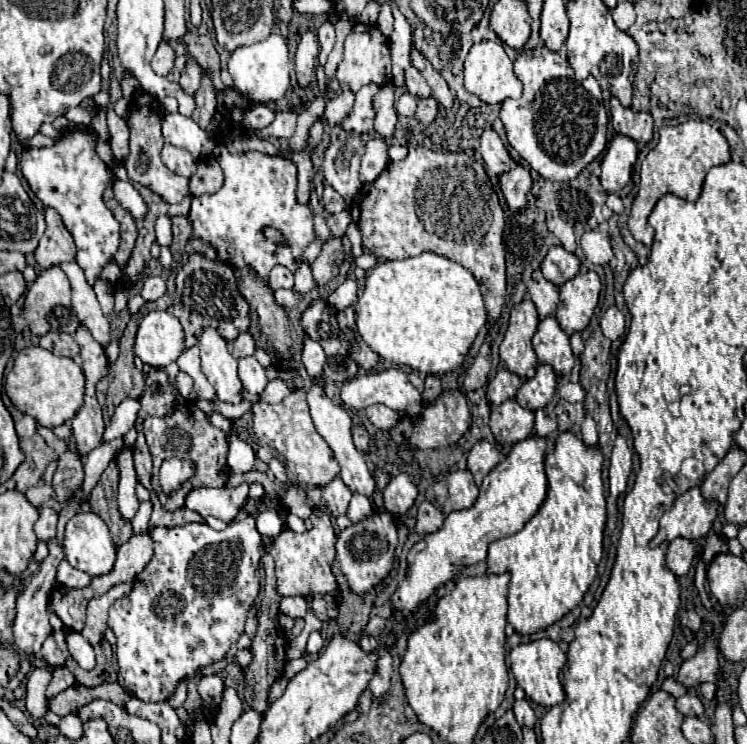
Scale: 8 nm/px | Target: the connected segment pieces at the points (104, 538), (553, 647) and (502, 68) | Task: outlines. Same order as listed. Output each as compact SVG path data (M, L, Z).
M94 512L72 516L64 532L64 554L74 568L90 576L110 572L116 560L116 548L104 520Z
M542 638L542 640L530 642L530 644L520 644L518 648L514 648L510 652L510 670L512 670L518 686L526 692L526 696L532 702L546 706L546 708L556 706L566 698L564 686L560 682L560 670L564 668L564 664L566 664L566 654L550 638Z
M482 40L474 44L464 60L464 88L486 104L500 104L506 98L522 96L522 82L512 72L512 60L506 56L502 44Z

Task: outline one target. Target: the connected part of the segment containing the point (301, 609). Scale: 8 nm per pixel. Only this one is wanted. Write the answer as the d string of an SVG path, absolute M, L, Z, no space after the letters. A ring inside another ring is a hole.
M294 596L294 598L282 598L280 602L280 610L290 616L290 618L304 618L306 610L308 610L308 604L302 596Z

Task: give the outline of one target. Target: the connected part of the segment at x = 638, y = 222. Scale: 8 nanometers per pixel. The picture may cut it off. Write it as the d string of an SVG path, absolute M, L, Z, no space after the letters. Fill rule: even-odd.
M688 120L688 122L682 122L674 128L662 128L656 148L650 150L642 162L640 192L634 198L632 212L628 218L628 228L630 228L632 236L642 244L652 246L654 230L648 224L648 216L650 216L652 208L656 206L656 202L668 192L674 192L674 196L694 202L700 196L706 172L712 166L726 164L726 162L730 162L728 140L724 138L724 134L720 130L712 128L708 122Z

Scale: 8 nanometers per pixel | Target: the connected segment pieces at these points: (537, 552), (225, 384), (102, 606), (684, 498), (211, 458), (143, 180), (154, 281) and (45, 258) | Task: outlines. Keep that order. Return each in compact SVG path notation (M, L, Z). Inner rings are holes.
M572 432L560 434L554 452L546 456L546 476L548 476L548 496L544 500L544 504L540 506L540 510L530 518L530 522L520 532L492 542L490 548L488 548L488 560L486 560L486 564L488 564L486 572L488 574L504 574L504 572L508 572L512 576L510 590L508 590L508 616L506 616L506 620L522 636L530 636L530 634L536 634L540 630L546 630L548 626L558 622L562 616L566 616L572 608L576 608L582 602L582 598L584 598L586 590L590 588L590 584L594 582L596 572L598 572L598 564L602 560L602 538L604 538L604 528L606 528L606 500L604 500L604 484L602 484L602 452L600 452L600 448L598 446L588 448Z
M206 328L198 338L198 346L202 358L202 372L214 386L216 398L220 402L238 404L244 390L238 378L238 360L228 352L222 336L218 336L214 328Z
M132 582L126 584L118 584L114 588L110 588L106 594L94 598L88 602L88 610L86 610L86 626L82 630L82 636L96 646L102 638L104 632L108 628L108 608L112 606L112 602L116 602L122 596L128 596L132 590Z
M692 488L678 496L672 510L660 518L660 530L652 540L654 546L674 536L706 536L718 518L718 502L706 500L700 488Z
M192 402L178 406L166 418L150 418L150 420L146 420L144 434L146 434L150 454L152 454L152 462L154 462L152 486L154 486L156 494L158 494L158 500L160 500L164 510L174 512L174 510L184 508L184 500L186 500L188 492L194 490L194 488L202 488L202 486L224 488L226 486L228 474L230 474L230 468L226 464L226 454L228 454L226 436L224 436L222 430L210 426L208 420L206 420L206 414L202 410L198 410ZM166 458L188 458L188 460L192 460L196 464L196 476L192 480L188 480L186 484L182 484L182 488L174 496L166 496L162 492L162 488L160 488L160 482L158 482L158 470L160 470L162 460L166 460Z
M142 92L140 96L136 96L132 100L130 116L126 118L126 124L130 128L130 154L124 162L124 166L128 170L130 180L148 186L152 192L156 192L168 204L180 204L182 198L190 194L190 188L188 188L186 178L178 176L176 172L170 172L160 160L160 152L162 152L162 146L164 146L162 132L160 132L160 122L162 122L162 110L160 110L160 102L154 96Z
M148 276L144 280L140 296L150 302L150 300L158 300L160 296L164 296L164 292L166 292L166 282L160 276Z
M46 208L46 232L34 252L40 268L76 260L76 244L54 208Z

